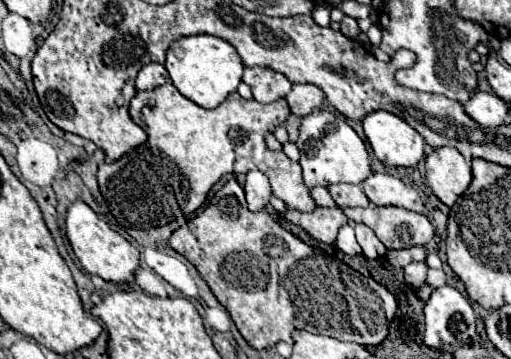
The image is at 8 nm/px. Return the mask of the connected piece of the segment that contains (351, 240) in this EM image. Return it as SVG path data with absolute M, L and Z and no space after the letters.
M343 225L339 229L339 235L337 235L337 247L347 253L347 255L359 255L361 253L361 247L355 239L355 231L351 225Z

